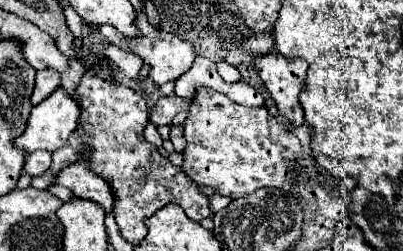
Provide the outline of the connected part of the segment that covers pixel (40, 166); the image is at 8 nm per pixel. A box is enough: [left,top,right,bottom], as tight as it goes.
[23,151,51,177]

